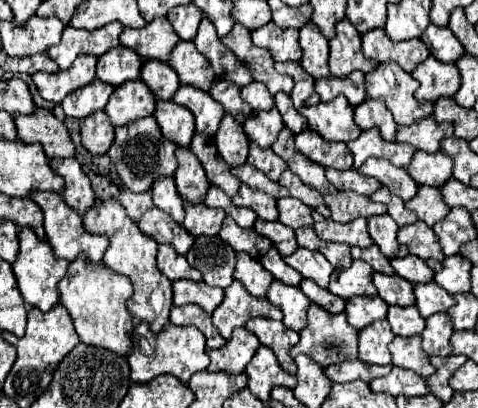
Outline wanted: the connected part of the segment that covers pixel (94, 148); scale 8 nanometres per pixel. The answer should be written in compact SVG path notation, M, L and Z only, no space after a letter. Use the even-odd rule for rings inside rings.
M103 110L81 120L81 144L93 156L103 156L109 150L113 138L113 126Z

